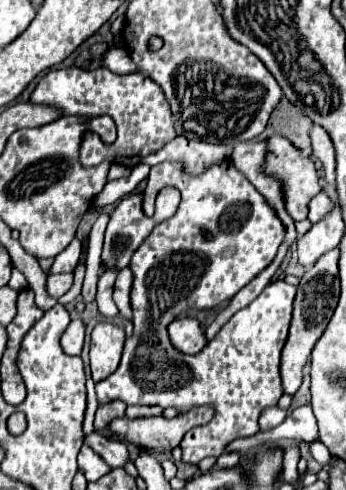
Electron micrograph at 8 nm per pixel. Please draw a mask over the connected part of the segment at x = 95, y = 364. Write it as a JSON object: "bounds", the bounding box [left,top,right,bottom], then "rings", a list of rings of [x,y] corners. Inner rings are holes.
{"bounds":[89,323,125,383],"rings":[[[99,323],[93,329],[89,359],[91,359],[91,375],[95,383],[103,381],[117,369],[121,361],[123,341],[125,341],[125,331],[117,325]]]}

